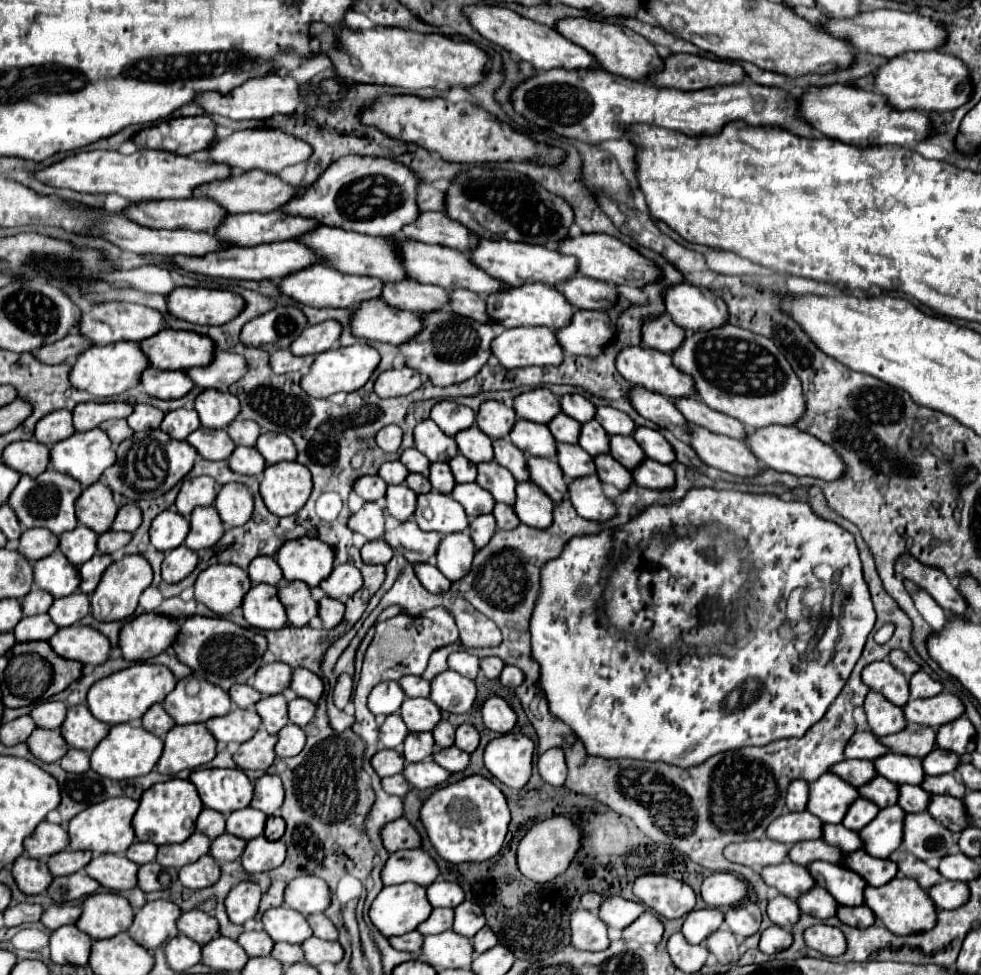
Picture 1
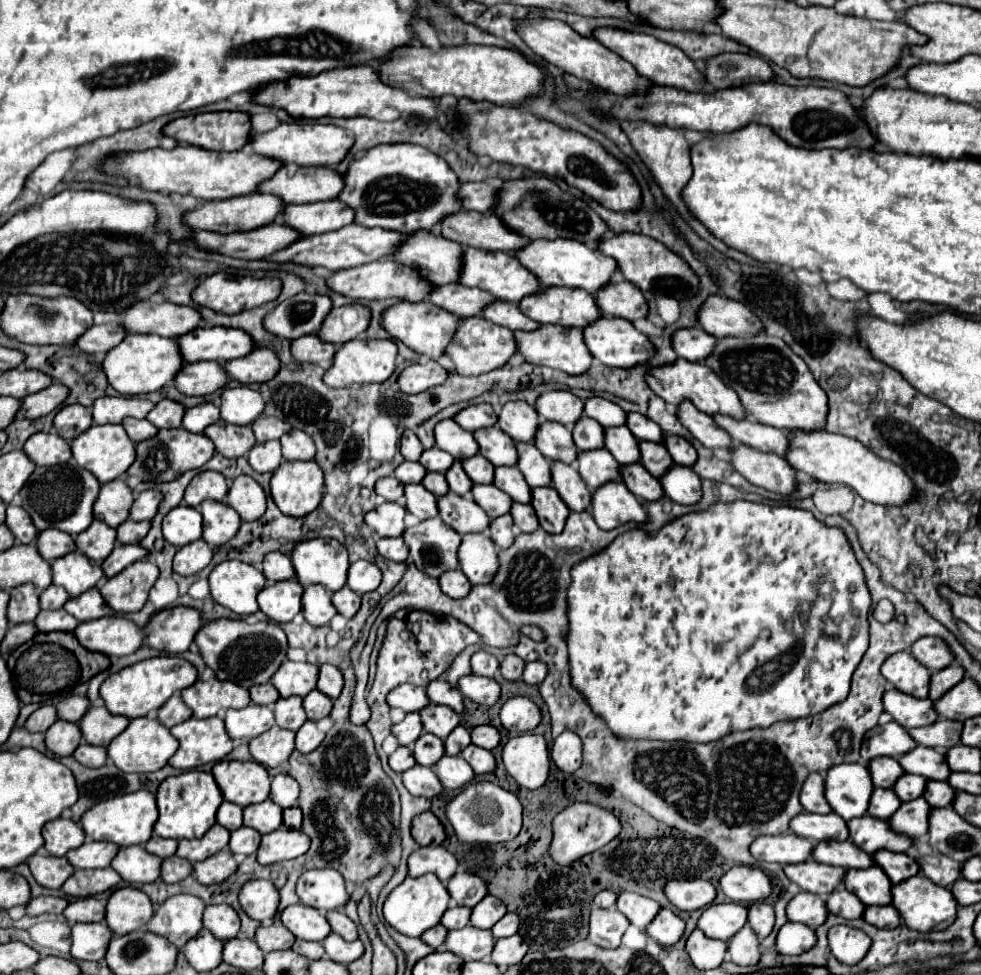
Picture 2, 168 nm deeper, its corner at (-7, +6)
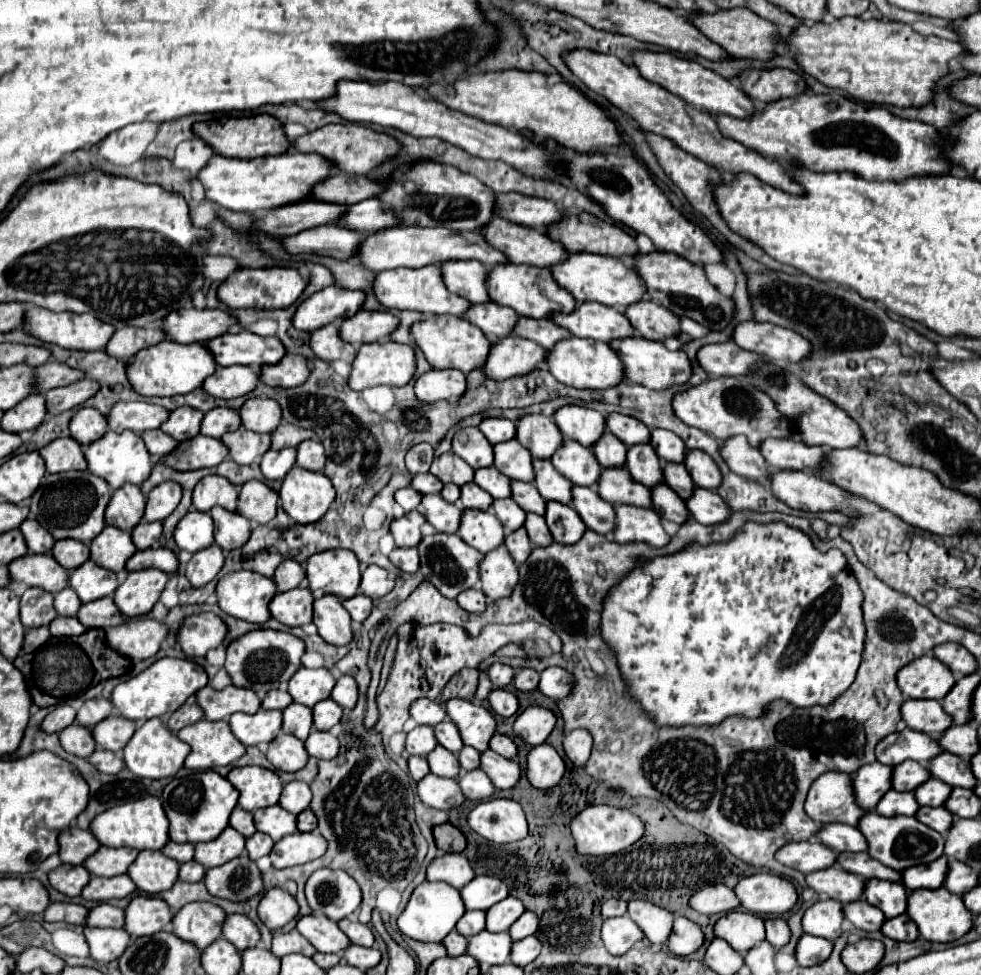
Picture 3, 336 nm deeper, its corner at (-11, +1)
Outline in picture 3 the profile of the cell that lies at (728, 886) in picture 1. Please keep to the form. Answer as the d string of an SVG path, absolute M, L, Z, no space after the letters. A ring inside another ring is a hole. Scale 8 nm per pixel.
M757 873L743 877L735 893L741 901L741 907L755 915L785 915L797 903L795 885L773 873Z

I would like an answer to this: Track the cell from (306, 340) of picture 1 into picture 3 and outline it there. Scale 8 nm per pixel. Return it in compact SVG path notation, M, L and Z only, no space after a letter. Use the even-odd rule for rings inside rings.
M359 311L341 323L341 337L353 345L387 339L399 327L399 319L389 311Z

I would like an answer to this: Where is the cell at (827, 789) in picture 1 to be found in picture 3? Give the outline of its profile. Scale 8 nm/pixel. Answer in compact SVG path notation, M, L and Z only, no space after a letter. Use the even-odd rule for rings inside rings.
M879 761L861 767L853 775L853 787L859 807L863 807L865 811L873 811L877 801L891 789L891 775L893 767Z

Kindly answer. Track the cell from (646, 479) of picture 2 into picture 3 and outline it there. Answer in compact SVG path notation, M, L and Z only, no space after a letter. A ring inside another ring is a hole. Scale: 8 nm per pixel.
M657 485L657 489L653 489L651 493L653 493L653 507L663 519L683 525L691 517L685 501L677 497L677 493L673 493L671 487Z

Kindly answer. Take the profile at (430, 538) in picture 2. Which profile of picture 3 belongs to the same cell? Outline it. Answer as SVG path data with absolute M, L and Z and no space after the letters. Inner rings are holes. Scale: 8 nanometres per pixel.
M431 535L423 537L419 545L419 555L421 555L421 569L425 579L431 581L441 595L447 599L455 599L461 591L477 587L479 583L479 563L483 561L483 553L477 553L477 549L469 547L459 535Z

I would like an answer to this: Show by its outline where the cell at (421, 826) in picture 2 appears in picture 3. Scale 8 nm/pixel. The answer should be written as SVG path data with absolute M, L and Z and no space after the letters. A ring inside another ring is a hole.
M445 823L445 825L439 825L435 831L435 841L437 841L437 847L441 851L447 851L447 853L461 853L465 849L465 837L463 833L453 827L451 823Z

